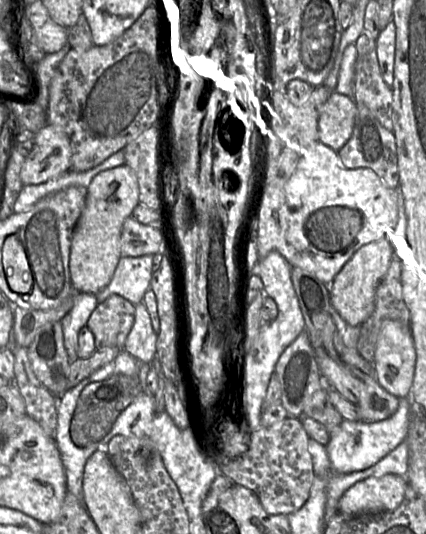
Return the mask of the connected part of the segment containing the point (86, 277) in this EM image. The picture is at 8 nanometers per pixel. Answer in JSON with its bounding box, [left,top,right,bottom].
[69,165,140,294]

